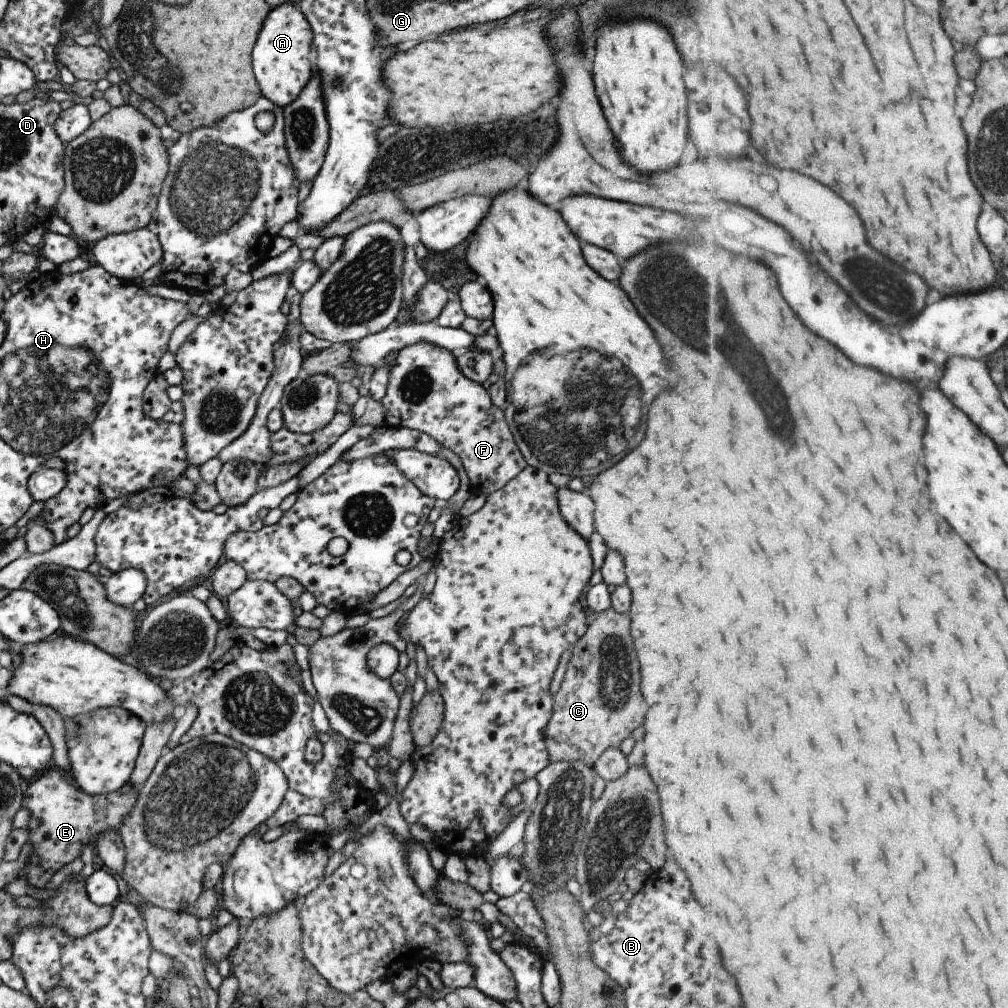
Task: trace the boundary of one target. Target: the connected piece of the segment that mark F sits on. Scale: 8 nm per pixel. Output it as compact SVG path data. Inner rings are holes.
M417 342L403 346L390 363L385 396L373 400L361 395L351 407L353 425L407 427L431 436L461 460L476 494L488 495L503 488L523 470L525 459L510 435L503 411L490 401L483 385L459 372L451 352L431 342Z

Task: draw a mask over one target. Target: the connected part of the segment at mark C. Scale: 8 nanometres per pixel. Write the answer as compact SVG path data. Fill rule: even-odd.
M609 607L589 619L585 634L572 646L563 679L557 692L552 695L551 702L551 718L543 730L545 752L549 763L583 762L591 767L605 750L619 749L621 741L633 732L633 728L641 724L641 718L647 712L647 704L639 694L637 658L631 646L629 618L625 614L617 614Z

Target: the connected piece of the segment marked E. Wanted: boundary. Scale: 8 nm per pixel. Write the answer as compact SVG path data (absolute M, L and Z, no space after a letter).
M54 766L43 770L33 780L24 783L21 808L30 813L25 826L32 852L25 859L18 878L24 879L32 888L45 890L45 884L53 878L55 872L81 856L82 846L95 846L97 834L119 828L121 820L131 812L137 800L138 788L129 786L129 782L108 794L87 794L71 781L59 768Z

